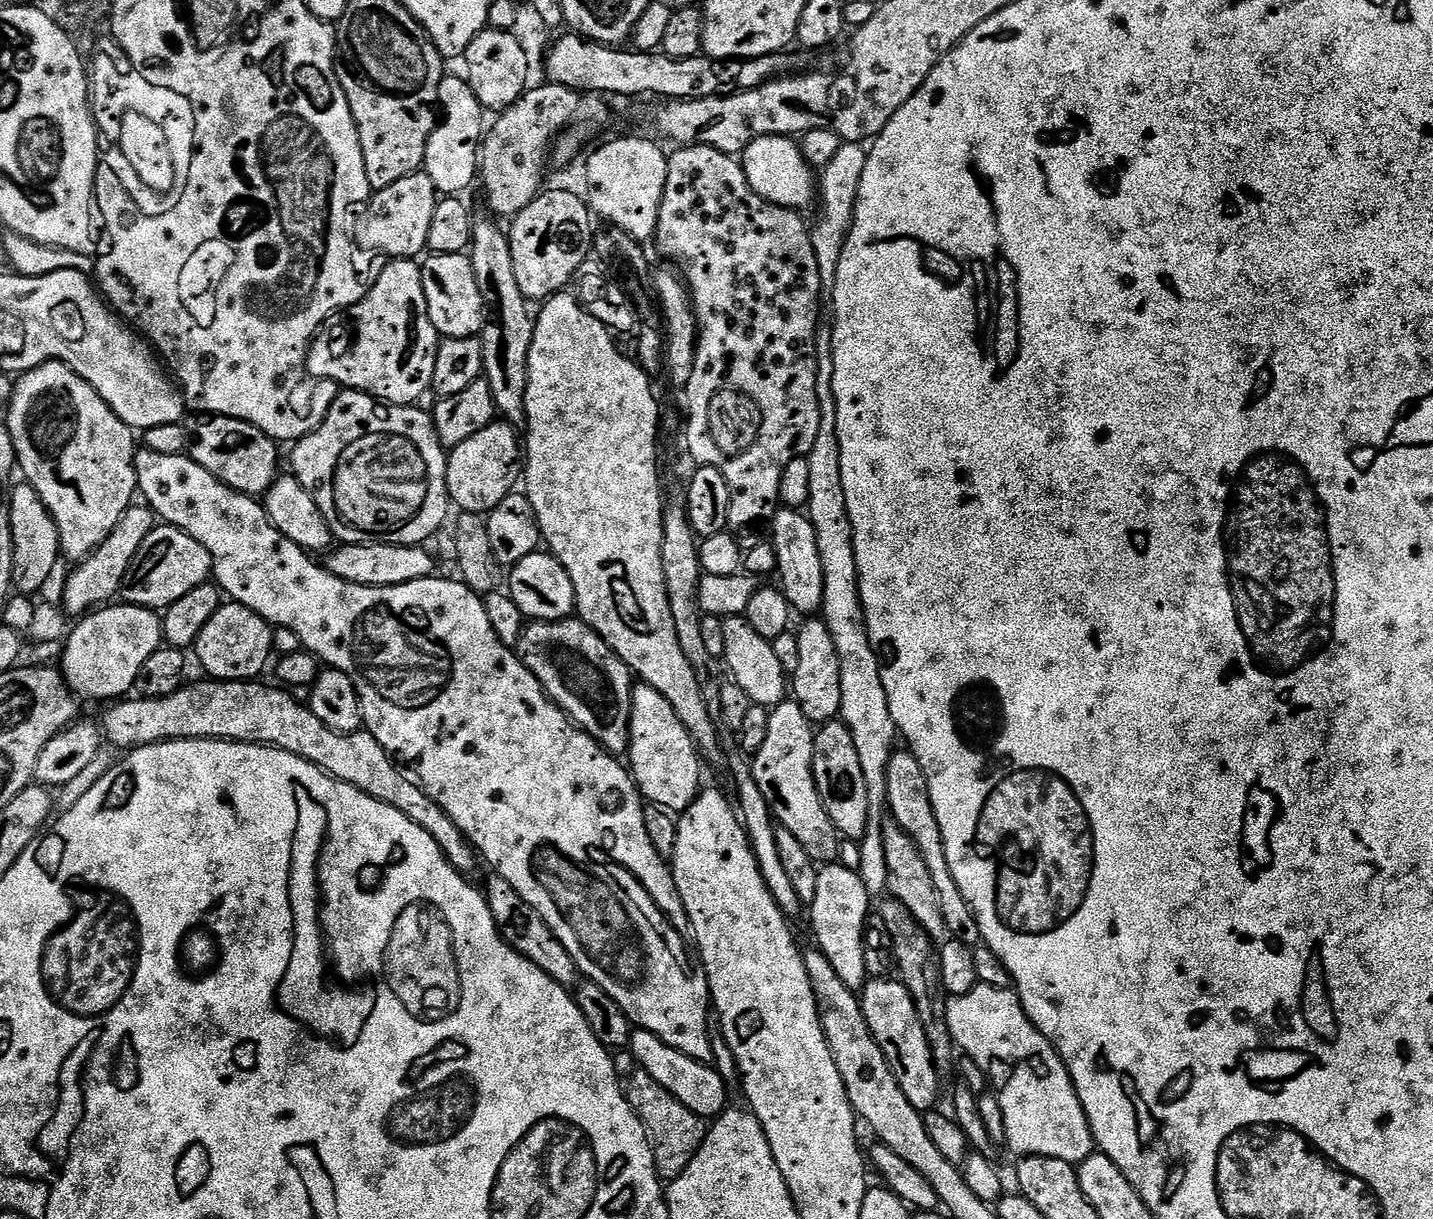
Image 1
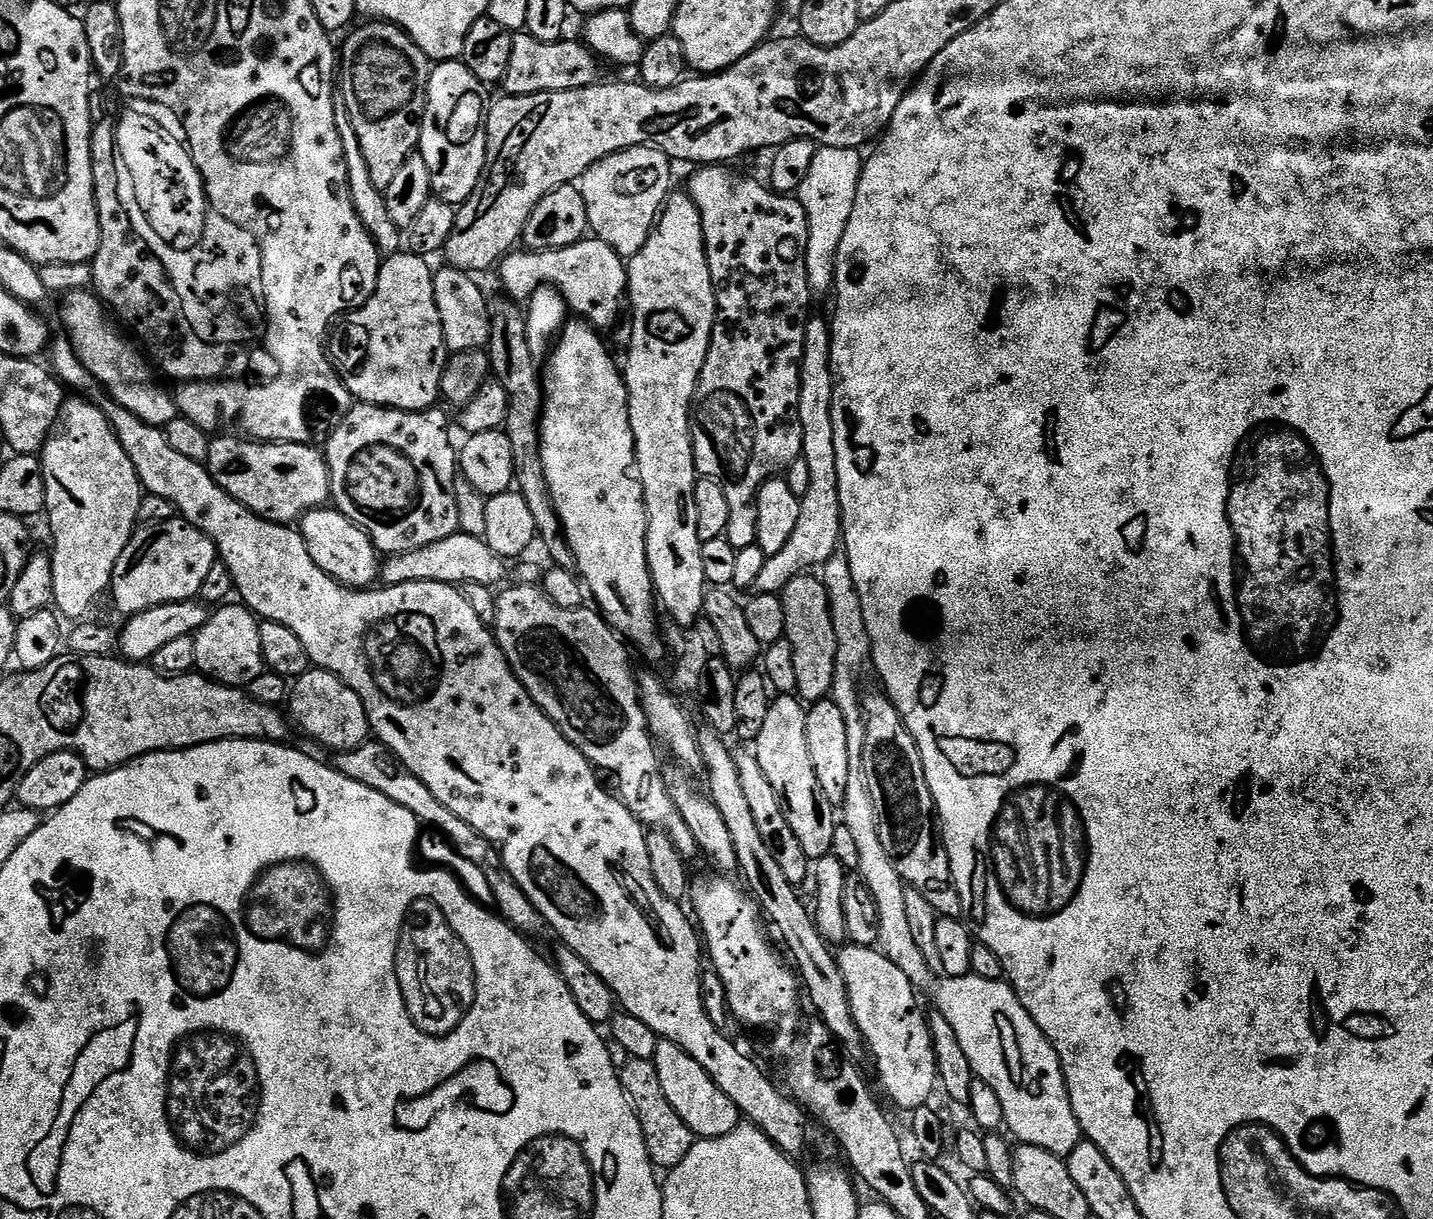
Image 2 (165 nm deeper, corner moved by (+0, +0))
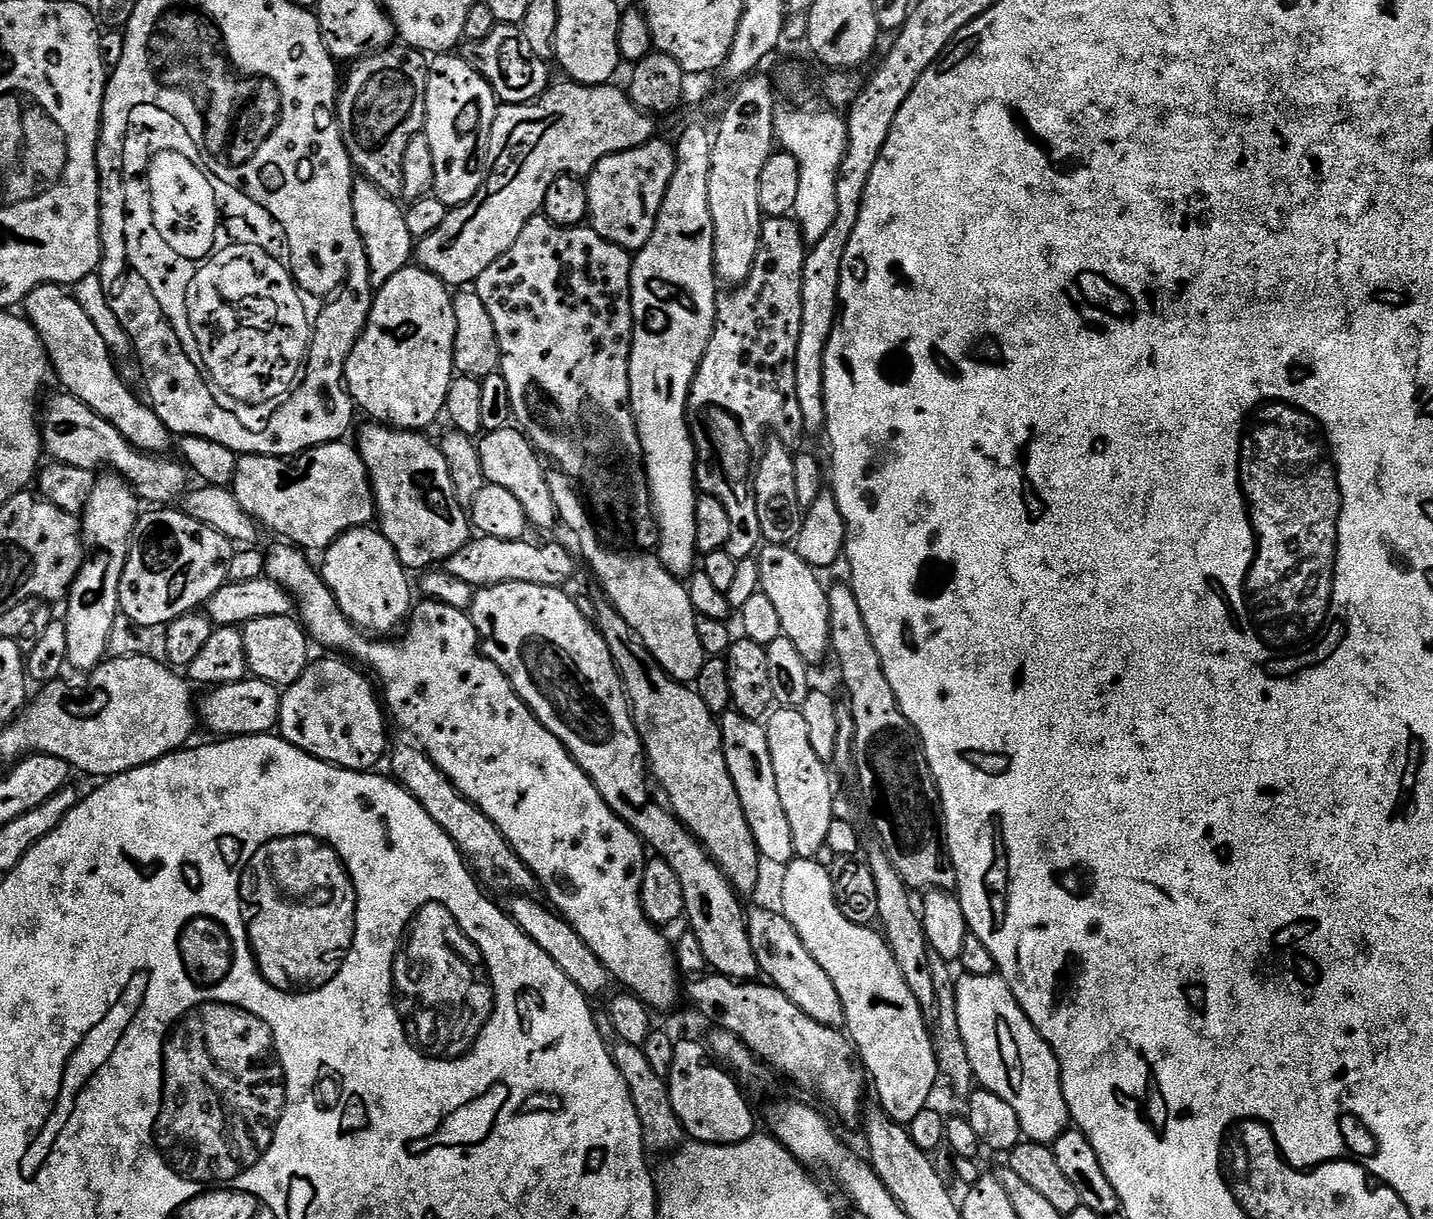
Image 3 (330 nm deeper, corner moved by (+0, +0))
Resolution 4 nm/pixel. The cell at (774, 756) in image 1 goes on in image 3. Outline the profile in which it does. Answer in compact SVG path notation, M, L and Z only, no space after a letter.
M777 707L766 720L766 742L770 742L770 762L774 762L774 778L778 781L778 798L782 798L782 810L790 821L790 835L794 838L796 856L802 860L813 859L827 842L833 820L834 795L832 780L828 777L829 765L814 754L806 727L798 708Z

